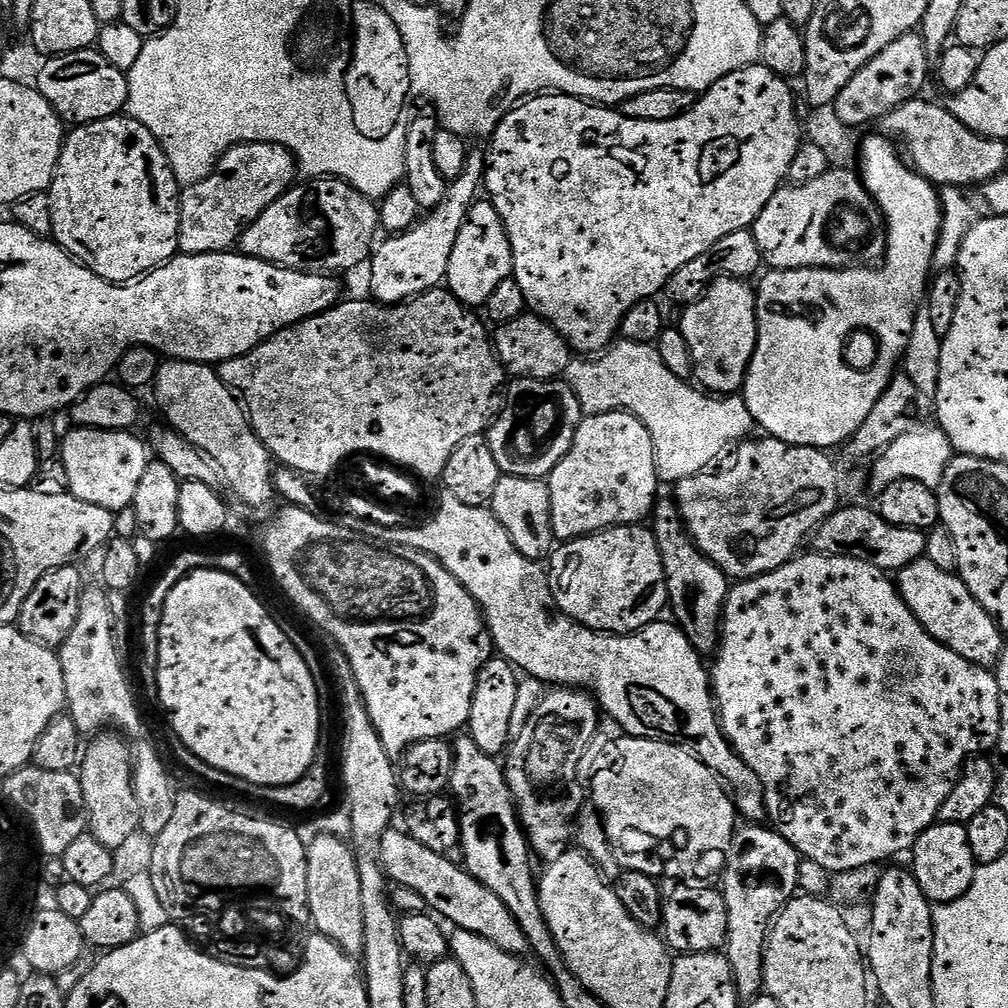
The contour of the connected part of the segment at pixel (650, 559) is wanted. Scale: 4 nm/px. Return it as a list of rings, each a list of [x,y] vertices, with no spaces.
[[[618,524],[614,528],[603,528],[600,532],[592,532],[588,536],[579,536],[576,540],[563,541],[553,551],[550,557],[550,565],[547,569],[548,584],[552,588],[552,599],[555,607],[563,615],[569,616],[571,620],[577,620],[583,628],[589,628],[601,634],[611,634],[614,636],[626,636],[633,632],[641,632],[647,624],[655,624],[661,619],[660,611],[669,607],[668,587],[666,586],[666,574],[662,570],[662,554],[658,550],[658,542],[654,538],[651,527],[640,524]]]

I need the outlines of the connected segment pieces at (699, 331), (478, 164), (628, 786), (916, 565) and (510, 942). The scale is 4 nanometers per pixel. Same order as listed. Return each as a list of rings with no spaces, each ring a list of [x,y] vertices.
[[[721,276],[709,284],[699,300],[683,309],[684,317],[678,321],[678,327],[684,333],[692,355],[692,370],[701,389],[712,394],[736,394],[743,389],[744,379],[752,361],[758,338],[756,325],[756,293],[748,280],[736,280],[732,276]]]
[[[469,151],[462,174],[458,174],[458,178],[449,183],[448,193],[444,195],[440,205],[431,209],[405,232],[389,235],[384,238],[388,240],[381,239],[375,245],[370,257],[372,273],[368,276],[371,299],[382,304],[402,304],[405,300],[412,300],[424,292],[431,292],[445,283],[458,230],[462,230],[468,211],[478,199],[476,191],[481,191],[485,167],[485,153]]]
[[[625,735],[624,740],[616,740],[614,752],[616,757],[612,760],[609,768],[605,766],[597,767],[597,770],[590,779],[590,800],[597,812],[600,813],[600,819],[604,822],[604,829],[608,835],[608,840],[613,848],[619,853],[620,863],[629,872],[641,872],[653,878],[660,878],[665,872],[668,876],[680,876],[676,878],[688,878],[684,876],[693,876],[693,881],[708,882],[711,876],[719,877],[728,865],[728,851],[732,845],[732,838],[736,834],[738,827],[738,813],[736,805],[733,804],[731,795],[726,791],[725,785],[712,773],[707,766],[700,760],[695,752],[687,747],[681,746],[675,742],[669,742],[667,739],[647,740],[641,736]]]
[[[926,558],[915,560],[910,566],[900,569],[898,591],[920,625],[938,642],[954,650],[954,654],[962,654],[962,658],[989,670],[1000,663],[1000,656],[1006,651],[1005,633],[1001,632],[990,614],[986,614],[956,572],[938,570],[938,566]]]
[[[404,830],[385,832],[378,845],[378,859],[384,868],[385,876],[393,885],[418,890],[418,894],[426,898],[429,909],[437,917],[445,921],[448,919],[452,926],[494,942],[496,946],[512,956],[524,958],[529,955],[526,934],[522,934],[522,926],[518,926],[514,914],[506,910],[502,898],[498,898],[494,890],[482,886],[482,882],[474,879],[467,868],[457,861],[456,865],[447,855],[435,853]]]

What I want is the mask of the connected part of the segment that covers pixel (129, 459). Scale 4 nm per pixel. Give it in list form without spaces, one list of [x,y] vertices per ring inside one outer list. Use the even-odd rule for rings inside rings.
[[[101,428],[71,429],[72,433],[60,448],[60,460],[64,463],[64,476],[68,479],[67,491],[82,502],[102,506],[113,514],[131,508],[134,494],[138,494],[138,482],[146,474],[150,462],[150,448],[131,431],[115,432]]]

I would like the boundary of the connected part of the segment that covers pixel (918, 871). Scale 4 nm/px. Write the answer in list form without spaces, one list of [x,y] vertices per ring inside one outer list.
[[[939,822],[933,824],[916,839],[910,859],[912,859],[910,871],[933,905],[949,904],[962,898],[962,894],[970,890],[970,882],[974,882],[974,874],[978,867],[974,854],[970,850],[968,829],[962,824]]]

